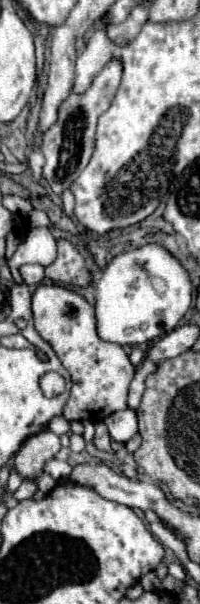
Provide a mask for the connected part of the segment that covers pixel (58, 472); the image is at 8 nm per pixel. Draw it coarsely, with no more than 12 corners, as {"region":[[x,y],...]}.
{"region":[[60,459],[46,463],[44,471],[56,481],[68,481],[72,467]]}

